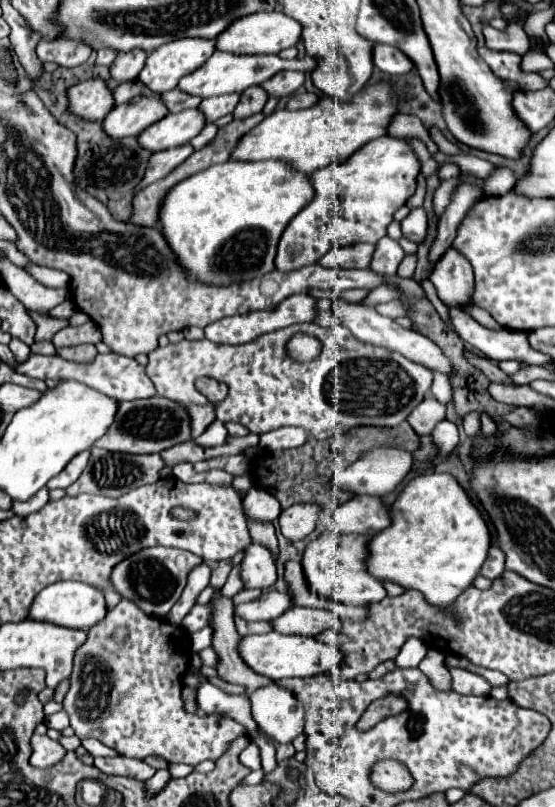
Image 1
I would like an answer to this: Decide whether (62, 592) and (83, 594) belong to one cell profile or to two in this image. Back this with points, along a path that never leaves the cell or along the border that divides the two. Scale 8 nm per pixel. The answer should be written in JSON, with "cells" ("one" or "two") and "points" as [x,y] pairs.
{"cells":"one","points":[[70,588]]}

